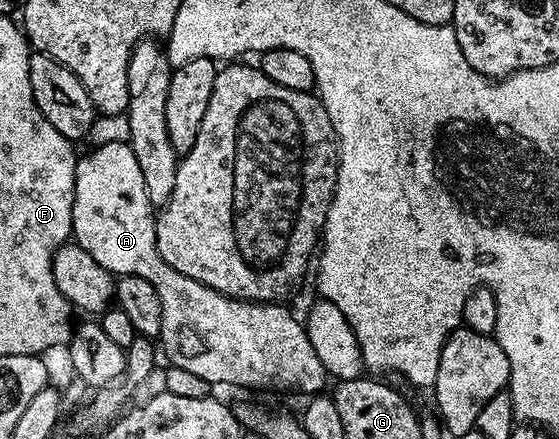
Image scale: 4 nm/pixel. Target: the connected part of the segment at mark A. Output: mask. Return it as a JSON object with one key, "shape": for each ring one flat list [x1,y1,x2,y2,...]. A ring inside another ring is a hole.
{"shape":[[114,140,79,159,72,206,73,243,88,250,88,254,92,254,92,258,115,277,139,276,156,286,162,307,160,348,170,364,184,366,184,370,204,378,211,386,239,384,242,388,299,388,309,394,318,394,325,389,322,387,326,384,326,372,331,372,335,381,356,380,363,375,362,347,340,306,321,298,315,299,305,332,301,322,288,309,282,308,286,306,281,303,233,300,231,296,220,294,172,270,172,266,160,258,155,223,156,209,150,203,148,190,144,190,144,174,140,174,140,162,136,162,136,154,132,154,129,143]]}

